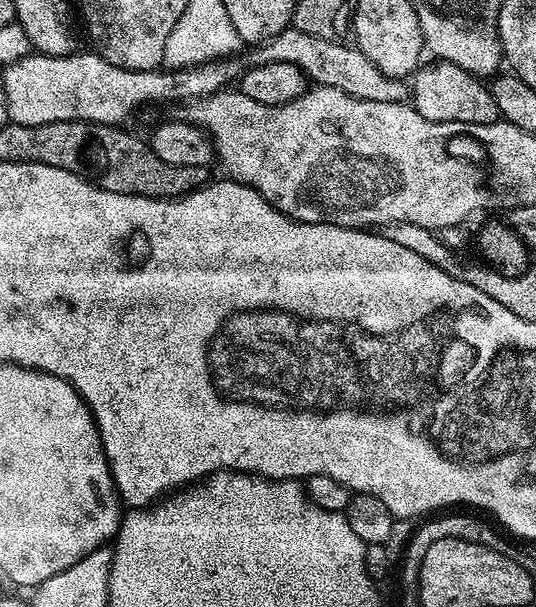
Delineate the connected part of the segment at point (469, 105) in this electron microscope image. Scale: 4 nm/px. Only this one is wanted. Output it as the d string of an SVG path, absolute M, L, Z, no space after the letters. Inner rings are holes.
M435 59L430 63L434 64L423 63L412 76L412 106L428 122L491 124L500 118L496 98L479 77L447 60Z

